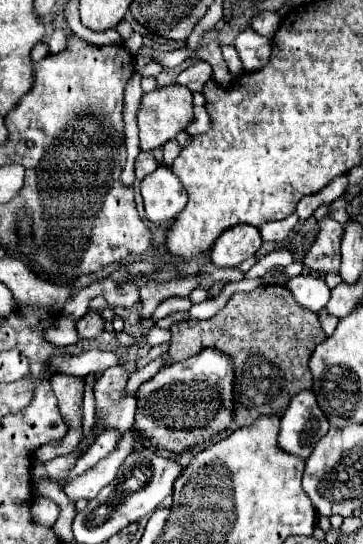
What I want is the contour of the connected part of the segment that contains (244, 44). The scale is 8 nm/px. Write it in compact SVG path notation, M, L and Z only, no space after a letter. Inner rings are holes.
M251 28L243 30L235 38L233 44L235 44L237 52L239 52L239 58L243 62L245 72L261 70L261 66L267 64L269 58L271 58L271 40L265 38L265 36L255 34Z

